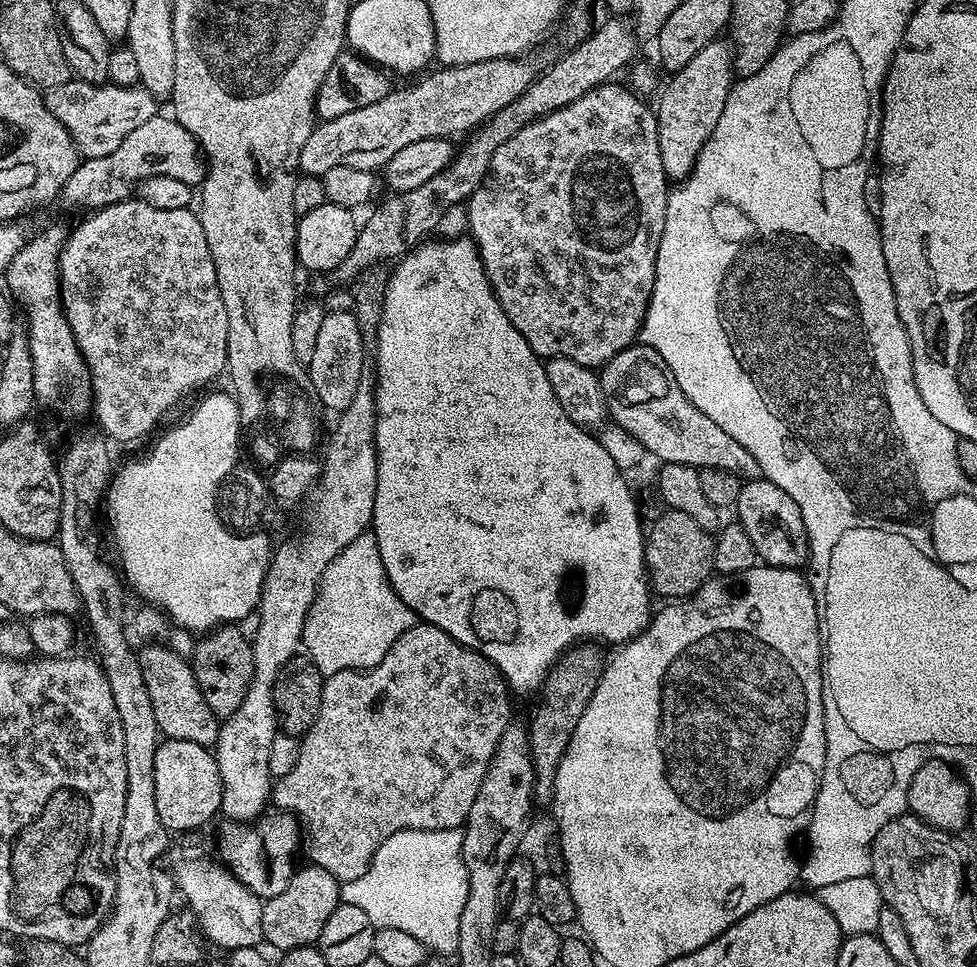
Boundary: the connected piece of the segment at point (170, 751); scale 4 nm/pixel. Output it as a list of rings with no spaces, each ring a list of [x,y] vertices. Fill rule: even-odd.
[[[165,739],[154,754],[154,799],[158,802],[158,818],[162,818],[169,833],[188,832],[200,828],[207,820],[212,820],[221,811],[222,778],[218,774],[218,762],[209,749],[198,742],[182,742]]]

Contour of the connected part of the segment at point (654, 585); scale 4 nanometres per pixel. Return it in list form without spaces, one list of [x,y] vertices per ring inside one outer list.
[[[681,512],[664,513],[647,529],[644,542],[644,564],[648,567],[648,583],[657,597],[687,598],[696,593],[714,572],[713,533],[702,530],[694,518]]]

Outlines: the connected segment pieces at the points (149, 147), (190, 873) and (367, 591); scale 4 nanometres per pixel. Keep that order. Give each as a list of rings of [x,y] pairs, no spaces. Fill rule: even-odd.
[[[157,114],[150,118],[150,122],[138,126],[138,130],[126,134],[118,150],[102,158],[81,159],[61,190],[59,199],[64,200],[68,208],[99,210],[119,200],[129,199],[140,184],[151,176],[178,178],[187,184],[199,186],[204,182],[205,171],[206,161],[190,130],[186,130],[186,126],[182,126],[171,115]]]
[[[186,849],[180,856],[180,865],[174,868],[174,884],[179,895],[181,892],[188,899],[187,907],[196,916],[196,923],[209,945],[217,944],[220,948],[226,948],[225,950],[257,947],[264,940],[264,900],[252,893],[242,882],[234,879],[231,872],[213,864],[208,864],[204,856],[196,856],[194,849]]]
[[[365,534],[354,538],[324,571],[320,590],[304,623],[302,648],[325,677],[351,668],[373,668],[386,658],[386,650],[398,642],[400,635],[417,622],[410,606],[398,598],[386,578],[376,539]]]

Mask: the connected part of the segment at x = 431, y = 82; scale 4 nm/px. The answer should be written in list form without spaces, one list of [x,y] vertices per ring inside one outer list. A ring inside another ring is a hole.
[[[505,58],[502,60],[483,60],[482,62],[474,62],[473,64],[461,64],[459,66],[440,66],[437,72],[429,71],[427,74],[421,75],[420,80],[413,88],[400,88],[389,91],[386,98],[382,98],[382,102],[374,102],[374,106],[362,106],[362,110],[354,110],[350,114],[342,114],[342,118],[334,118],[333,120],[325,120],[317,123],[313,127],[310,138],[306,138],[306,146],[302,146],[302,154],[300,155],[300,172],[305,176],[318,176],[323,178],[326,170],[334,170],[334,166],[354,166],[354,170],[366,170],[367,172],[376,172],[383,169],[386,162],[390,162],[390,158],[394,158],[394,154],[398,154],[398,150],[402,150],[405,146],[410,146],[410,142],[418,142],[422,138],[457,138],[463,137],[465,134],[471,133],[480,127],[484,121],[489,120],[498,110],[502,110],[502,106],[510,106],[510,102],[514,102],[514,98],[518,98],[518,94],[522,94],[526,90],[526,86],[530,86],[538,75],[538,67],[532,58]]]

